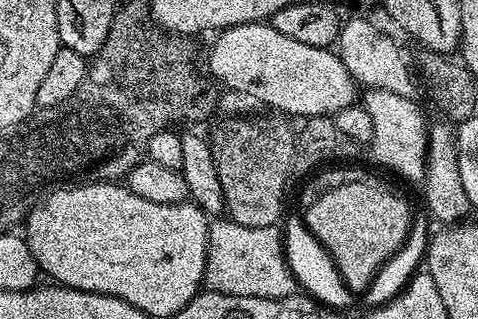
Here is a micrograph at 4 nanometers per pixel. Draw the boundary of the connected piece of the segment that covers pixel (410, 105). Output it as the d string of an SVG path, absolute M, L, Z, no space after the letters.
M368 90L367 96L362 96L361 106L373 117L373 141L369 151L371 155L383 167L388 167L395 175L400 175L403 179L422 180L423 174L427 172L427 132L429 130L428 120L423 120L423 115L419 112L419 107L414 98L398 96L396 93L383 92L378 90Z

